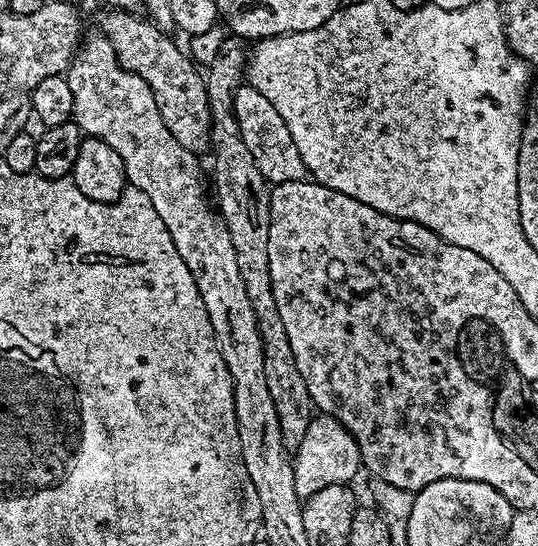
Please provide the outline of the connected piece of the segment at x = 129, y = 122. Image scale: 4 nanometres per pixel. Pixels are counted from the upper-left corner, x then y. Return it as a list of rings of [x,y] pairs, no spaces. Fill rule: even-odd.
[[[106,34],[86,39],[87,36],[78,44],[65,72],[73,93],[73,120],[84,136],[105,141],[105,145],[121,157],[128,184],[141,189],[141,193],[153,201],[157,217],[165,221],[175,251],[181,253],[181,261],[185,261],[189,273],[193,273],[201,301],[205,301],[205,313],[209,313],[219,352],[231,378],[236,436],[249,481],[253,489],[257,489],[257,497],[264,507],[289,505],[297,497],[295,469],[283,445],[275,398],[269,393],[269,367],[263,357],[257,319],[245,294],[245,281],[241,281],[237,253],[233,253],[227,227],[203,196],[196,152],[185,150],[173,133],[169,133],[155,94],[143,78],[119,64]]]

